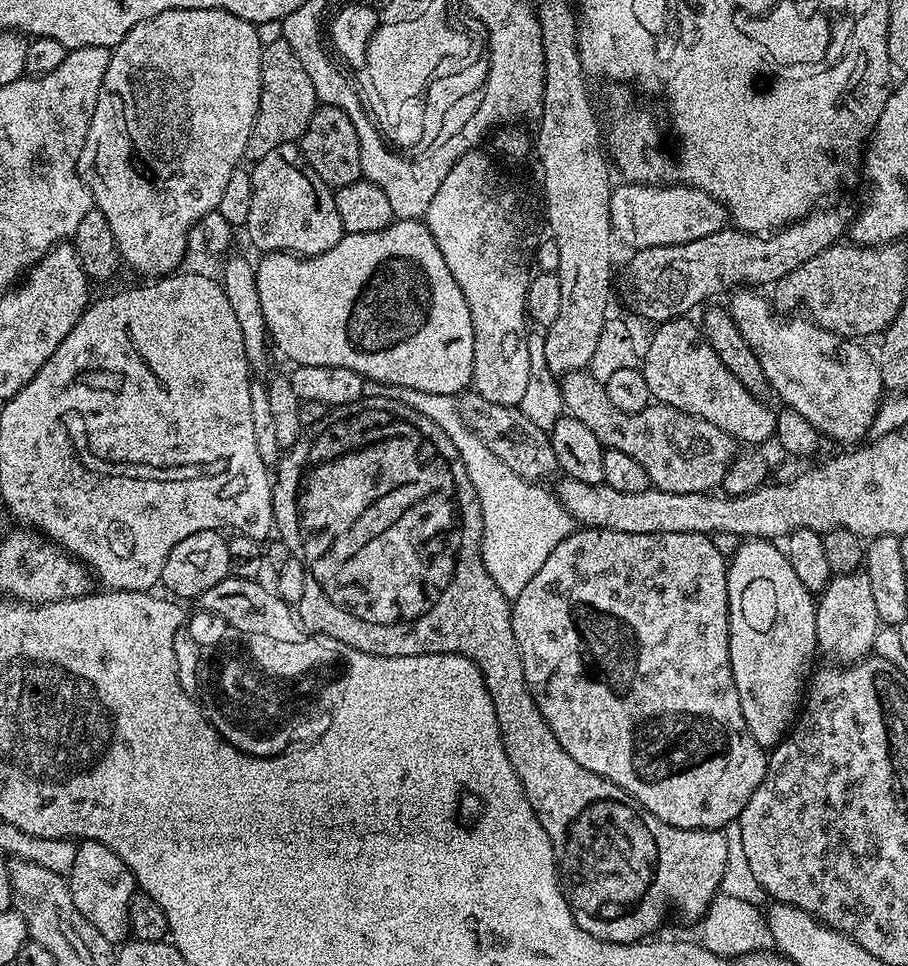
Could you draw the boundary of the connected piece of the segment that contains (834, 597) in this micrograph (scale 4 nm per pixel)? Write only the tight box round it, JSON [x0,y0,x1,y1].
[816,570,882,666]

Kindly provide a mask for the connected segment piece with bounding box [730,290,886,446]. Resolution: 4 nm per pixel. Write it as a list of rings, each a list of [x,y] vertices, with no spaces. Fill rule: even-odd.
[[[740,290],[731,297],[730,311],[738,330],[742,330],[742,338],[750,342],[750,350],[762,362],[762,370],[768,379],[769,389],[780,395],[780,404],[798,410],[810,426],[820,432],[821,437],[837,440],[842,446],[852,446],[865,435],[869,435],[876,412],[880,409],[882,397],[886,389],[882,382],[880,365],[863,348],[863,343],[853,342],[851,339],[835,336],[830,330],[815,324],[804,314],[781,314],[767,299],[755,296],[755,291]]]

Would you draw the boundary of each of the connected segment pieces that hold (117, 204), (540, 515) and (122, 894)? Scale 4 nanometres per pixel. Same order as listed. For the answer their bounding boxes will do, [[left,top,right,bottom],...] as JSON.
[[78,8,262,278],[362,379,577,602],[66,840,138,942]]

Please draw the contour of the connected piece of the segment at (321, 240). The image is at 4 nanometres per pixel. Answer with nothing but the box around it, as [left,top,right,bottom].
[246,143,346,256]

